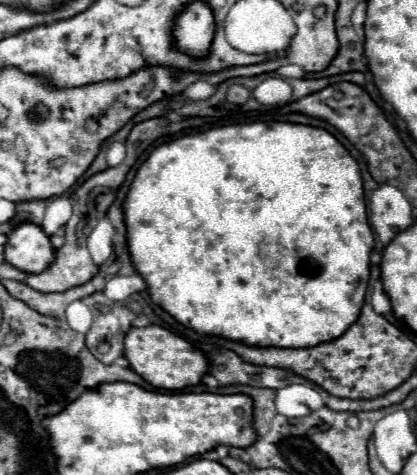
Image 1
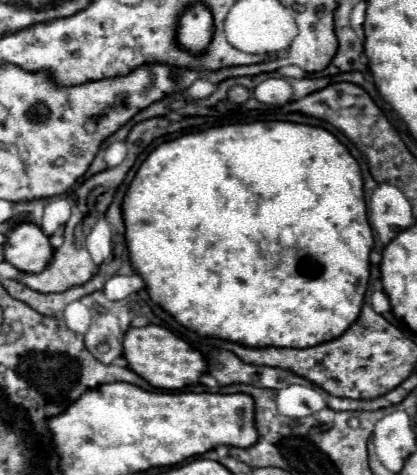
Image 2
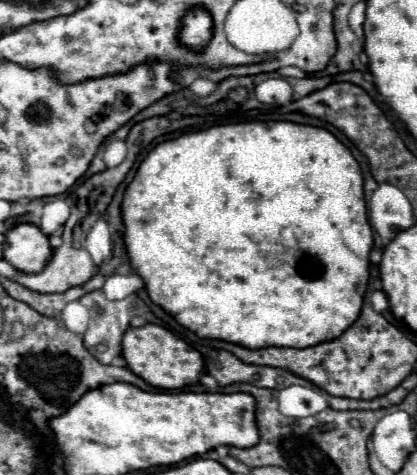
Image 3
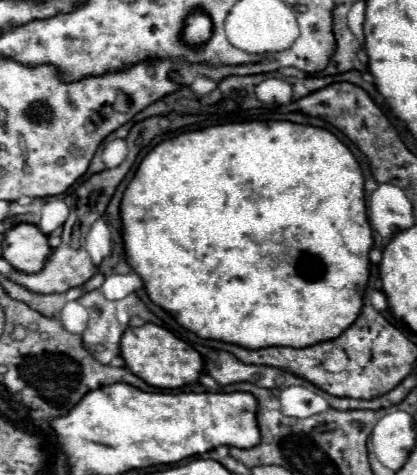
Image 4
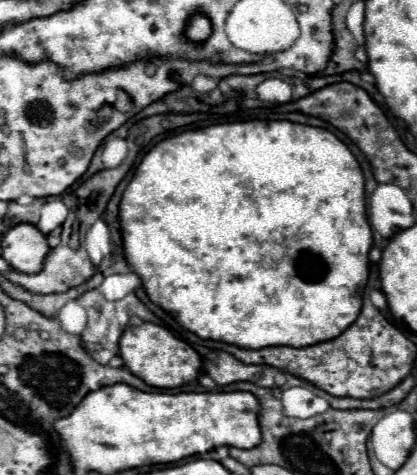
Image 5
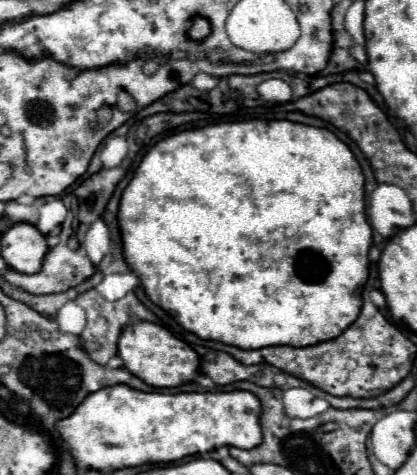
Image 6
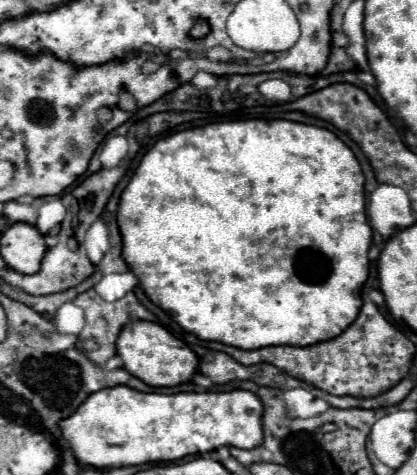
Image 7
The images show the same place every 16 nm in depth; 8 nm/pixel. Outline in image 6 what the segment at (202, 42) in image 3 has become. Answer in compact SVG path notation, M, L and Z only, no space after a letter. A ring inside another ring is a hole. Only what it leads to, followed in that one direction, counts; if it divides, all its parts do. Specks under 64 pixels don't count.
M196 16L192 20L190 30L188 30L188 38L192 38L192 40L204 40L208 34L210 34L210 22L206 18L202 18L202 16Z

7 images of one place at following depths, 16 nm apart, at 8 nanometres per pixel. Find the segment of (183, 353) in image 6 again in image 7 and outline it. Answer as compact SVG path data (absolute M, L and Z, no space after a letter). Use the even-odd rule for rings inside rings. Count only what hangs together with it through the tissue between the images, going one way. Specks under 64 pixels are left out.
M134 322L126 324L118 336L118 356L124 362L124 368L154 388L172 388L184 382L190 382L198 372L198 356L188 344L174 338L166 328L154 322Z

